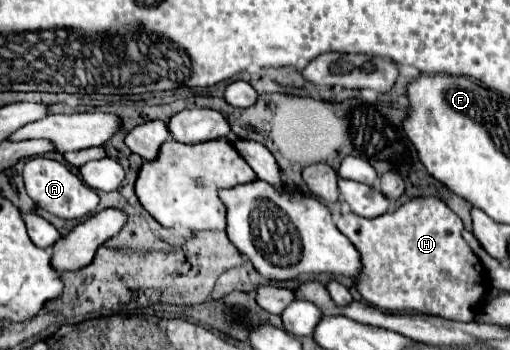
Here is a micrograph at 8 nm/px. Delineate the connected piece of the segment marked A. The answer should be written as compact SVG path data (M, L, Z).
M31 158L23 168L23 178L25 178L27 194L33 198L33 202L59 218L65 218L65 220L83 218L83 216L95 212L95 208L99 204L97 192L91 186L83 184L83 180L79 176L75 176L67 166L63 166L55 160Z

